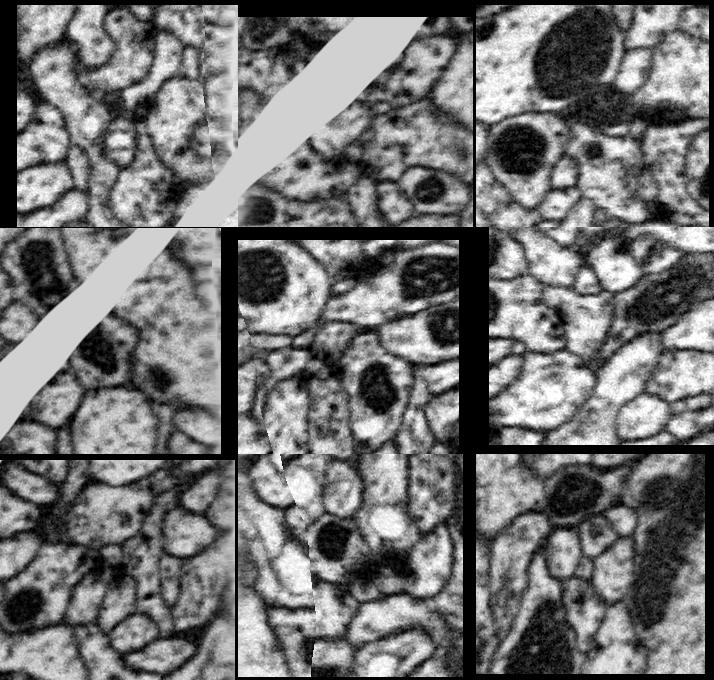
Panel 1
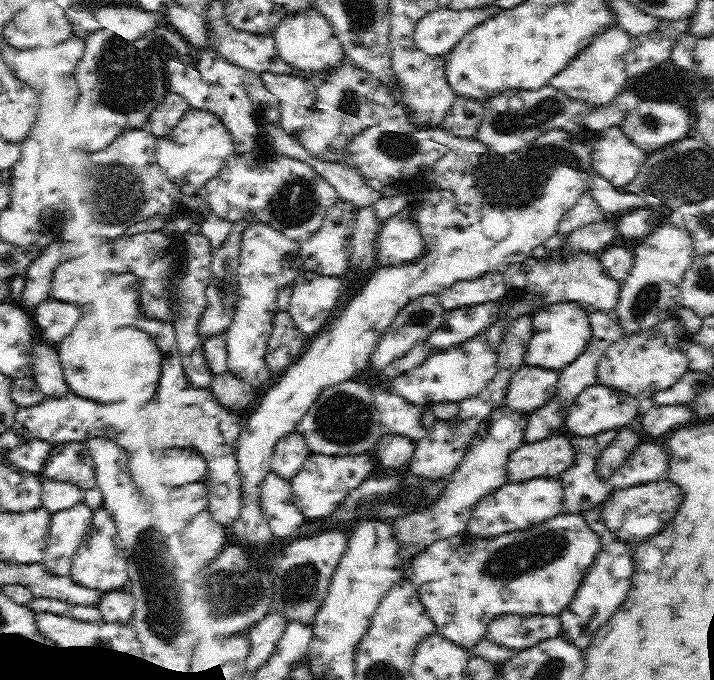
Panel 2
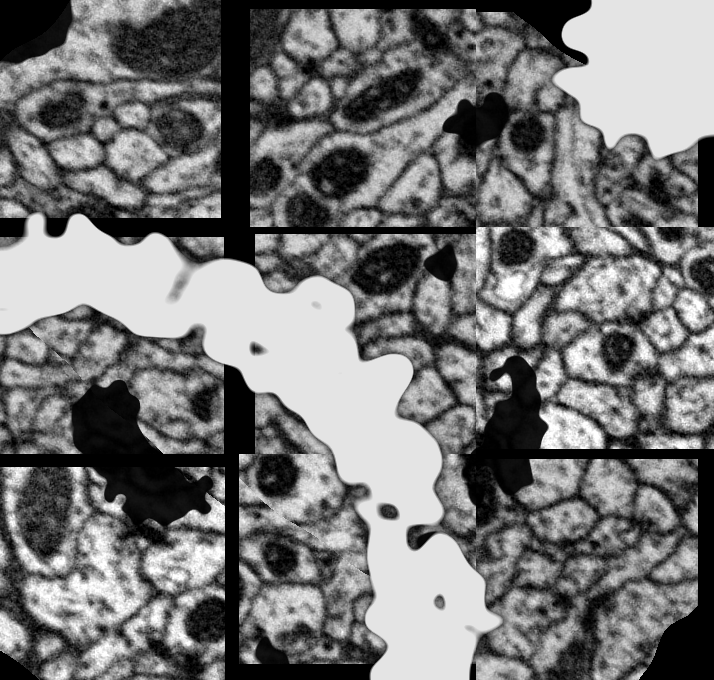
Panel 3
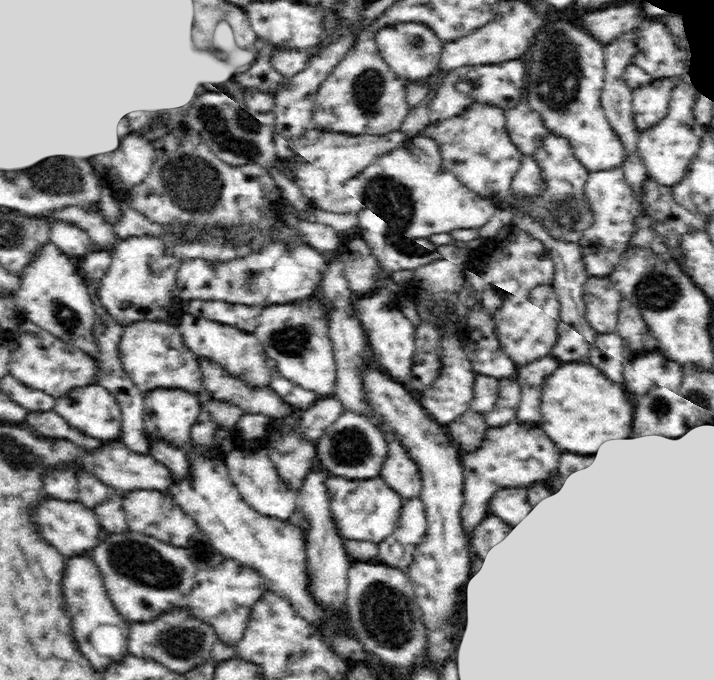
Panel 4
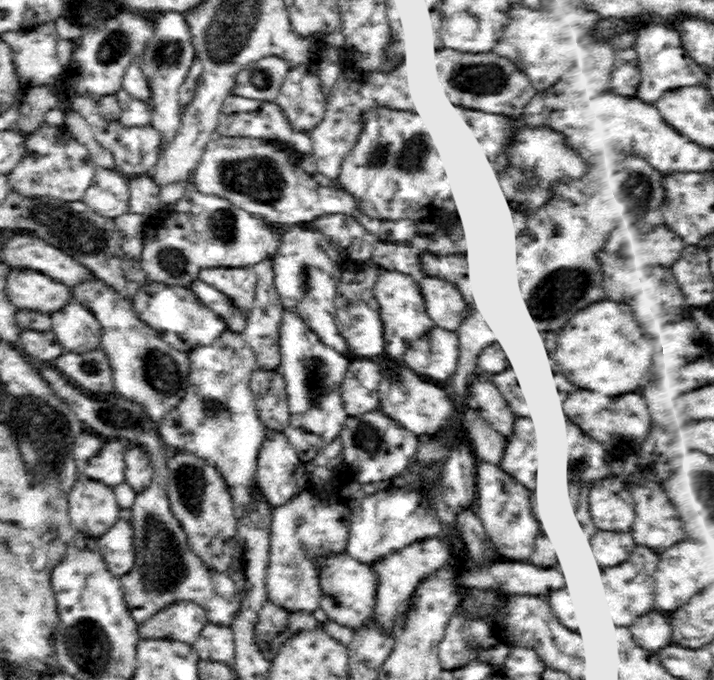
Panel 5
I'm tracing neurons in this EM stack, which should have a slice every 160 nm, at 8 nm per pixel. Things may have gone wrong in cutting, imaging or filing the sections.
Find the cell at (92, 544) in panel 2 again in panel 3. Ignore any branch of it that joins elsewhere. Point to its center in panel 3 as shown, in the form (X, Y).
(694, 312)

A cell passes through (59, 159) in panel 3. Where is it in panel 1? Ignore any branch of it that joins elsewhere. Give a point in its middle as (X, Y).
(684, 374)

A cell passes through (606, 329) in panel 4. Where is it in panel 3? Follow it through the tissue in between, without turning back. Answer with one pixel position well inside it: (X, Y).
(535, 570)

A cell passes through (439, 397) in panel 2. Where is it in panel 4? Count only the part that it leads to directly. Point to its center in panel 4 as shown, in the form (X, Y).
(220, 385)

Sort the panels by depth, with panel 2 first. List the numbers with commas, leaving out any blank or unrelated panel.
2, 4, 1, 5, 3

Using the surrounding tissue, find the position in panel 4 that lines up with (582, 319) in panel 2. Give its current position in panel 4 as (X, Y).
(115, 334)

